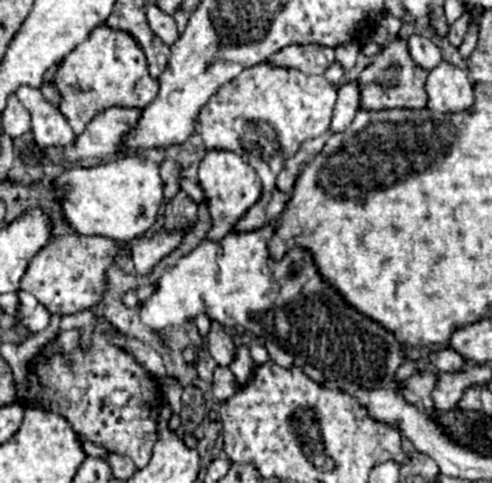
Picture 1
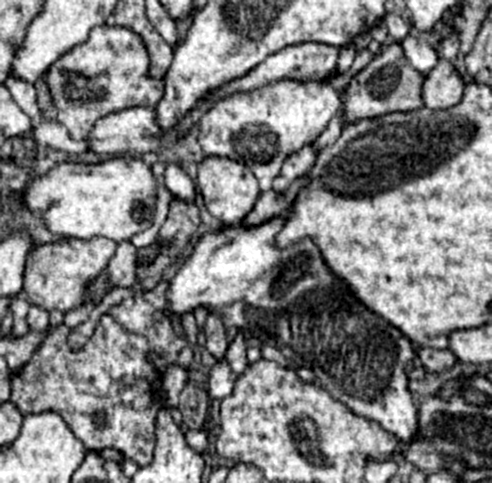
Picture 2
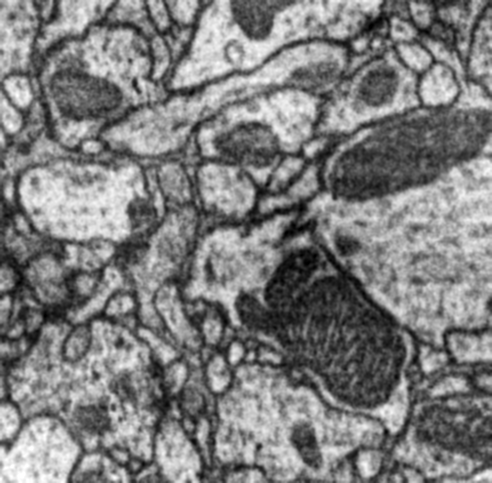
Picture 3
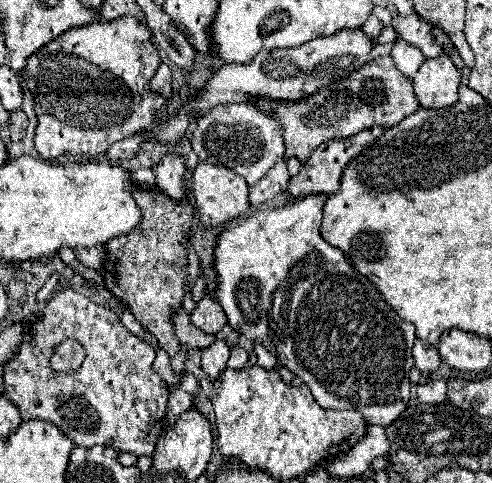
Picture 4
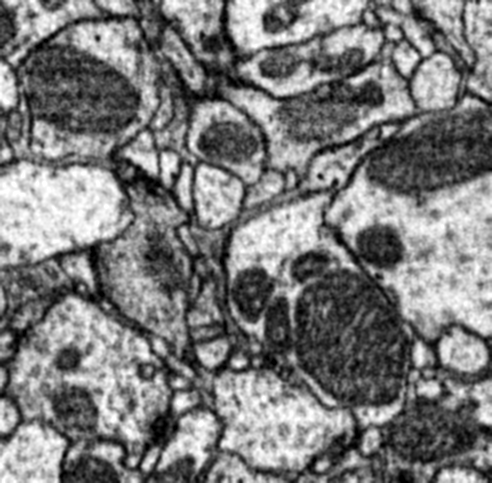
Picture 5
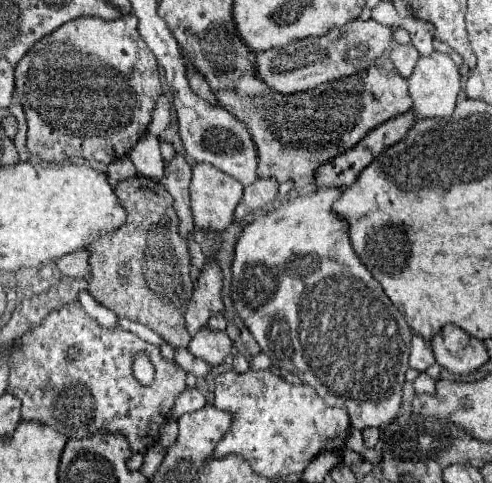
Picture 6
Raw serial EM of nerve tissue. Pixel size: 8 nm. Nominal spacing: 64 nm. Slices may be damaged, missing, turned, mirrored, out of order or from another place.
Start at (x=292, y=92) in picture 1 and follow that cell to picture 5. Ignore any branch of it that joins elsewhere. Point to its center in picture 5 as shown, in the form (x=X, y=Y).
(x=220, y=133)

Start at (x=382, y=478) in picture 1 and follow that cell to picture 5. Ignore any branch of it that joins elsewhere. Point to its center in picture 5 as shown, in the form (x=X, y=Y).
(x=370, y=443)

